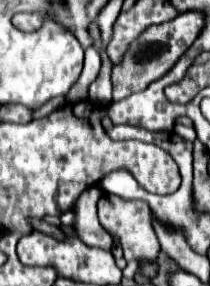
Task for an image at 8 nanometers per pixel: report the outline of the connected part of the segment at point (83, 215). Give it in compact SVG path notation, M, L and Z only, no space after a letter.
M98 186L86 188L82 196L78 198L74 212L76 212L76 232L80 240L86 246L92 248L102 248L102 250L112 250L112 236L102 228L96 216L96 204L102 196L102 190Z

